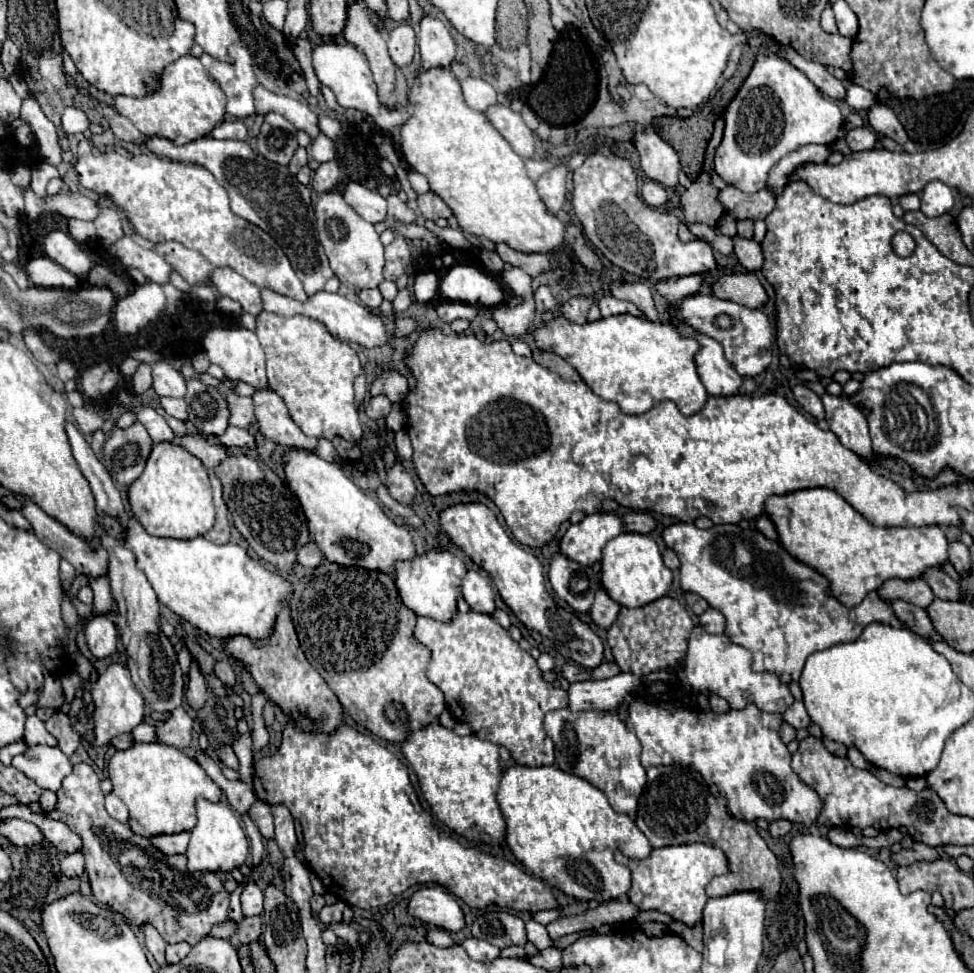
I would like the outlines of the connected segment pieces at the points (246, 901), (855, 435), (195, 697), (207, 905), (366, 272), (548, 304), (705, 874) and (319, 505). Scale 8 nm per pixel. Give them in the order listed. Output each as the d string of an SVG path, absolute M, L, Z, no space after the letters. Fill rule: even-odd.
M251 881L243 887L241 909L245 915L261 915L263 913L263 891Z
M829 393L823 395L823 407L827 413L825 419L829 423L829 429L841 439L845 447L853 449L857 455L867 459L875 455L871 449L867 419L857 407L853 407L847 399Z
M197 659L191 661L191 671L189 671L189 683L187 683L187 693L185 693L189 705L193 709L201 709L207 701L207 687L205 687L205 677L199 669L199 663Z
M77 763L73 767L73 771L63 779L61 791L57 791L55 809L43 815L67 823L67 827L83 839L85 869L89 875L93 897L97 899L97 903L121 913L129 923L151 923L167 943L187 941L189 945L197 945L205 935L209 935L215 923L223 923L229 919L229 893L223 889L223 883L215 873L189 873L185 855L163 855L159 849L151 845L147 837L135 835L129 825L117 823L109 817L109 813L105 811L99 777L91 765ZM127 853L131 857L149 857L145 861L155 865L145 867L151 871L145 871L143 875L143 863L129 865ZM161 867L171 871L171 877L165 877L165 881L171 879L171 885L177 887L155 887L155 883L161 885L163 879L163 871L159 871Z
M339 193L321 195L315 205L315 217L317 217L319 241L329 257L331 269L337 275L337 279L349 289L353 287L355 293L359 293L361 289L377 287L383 281L385 259L383 259L383 245L373 225L361 219Z
M541 285L541 287L537 287L533 291L533 299L535 299L535 305L537 305L537 311L539 313L541 311L551 311L551 309L557 307L557 301L553 299L549 287L545 287L545 285Z
M691 843L691 845L673 845L673 847L661 847L653 849L647 859L635 861L625 857L623 853L615 853L615 861L621 865L627 865L633 873L633 885L627 893L631 903L635 903L643 911L661 911L669 913L675 921L681 921L689 927L697 925L701 921L701 911L707 903L705 887L709 881L717 875L729 873L727 857L721 849L705 843Z
M289 449L283 453L283 471L289 489L303 507L311 541L321 549L327 561L393 573L395 561L417 555L407 527L395 525L373 497L345 477L339 463L323 461L313 451Z

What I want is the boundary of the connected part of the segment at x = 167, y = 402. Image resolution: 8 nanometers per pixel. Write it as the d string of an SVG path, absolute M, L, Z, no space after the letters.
M159 397L159 405L165 409L167 415L177 417L181 421L187 419L187 405L183 399L173 399L173 397Z

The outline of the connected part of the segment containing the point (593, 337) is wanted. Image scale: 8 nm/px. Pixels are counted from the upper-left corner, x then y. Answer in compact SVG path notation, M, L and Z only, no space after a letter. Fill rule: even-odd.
M555 315L553 321L543 323L531 335L539 349L563 357L597 397L617 403L627 415L641 415L665 399L673 401L683 415L693 415L707 401L707 391L693 361L699 343L691 337L681 337L671 323L613 315L575 325Z

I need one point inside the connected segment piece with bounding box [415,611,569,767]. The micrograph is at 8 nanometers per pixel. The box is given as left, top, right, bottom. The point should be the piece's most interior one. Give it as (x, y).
(490, 683)

